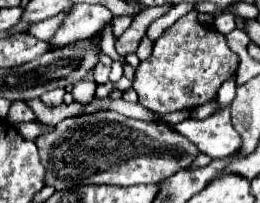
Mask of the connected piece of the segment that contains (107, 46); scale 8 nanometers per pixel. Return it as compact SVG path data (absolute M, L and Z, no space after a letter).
M108 24L103 29L102 40L100 42L101 51L108 55L112 60L119 61L122 66L125 64L125 59L116 53L114 44L115 44L115 37L113 36L112 32L112 25Z

